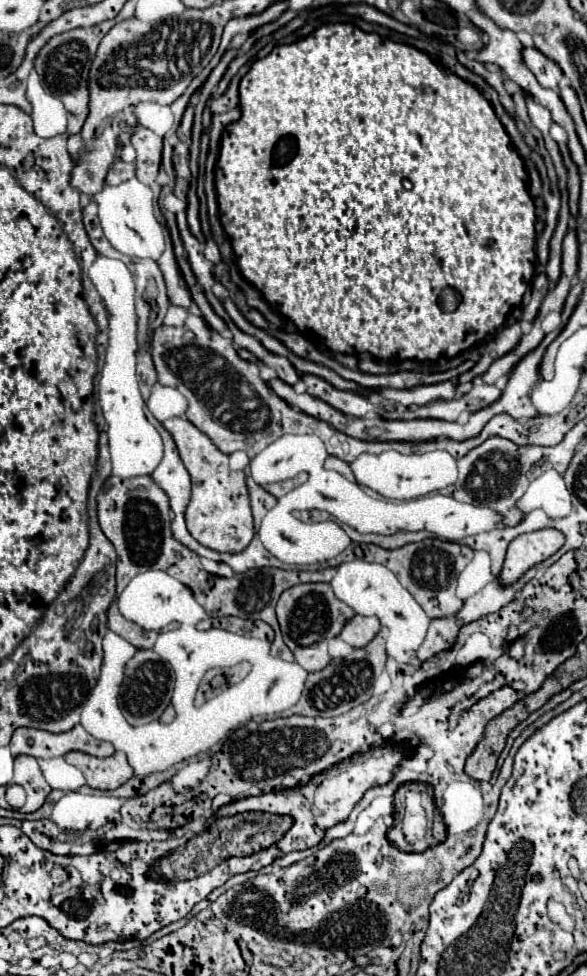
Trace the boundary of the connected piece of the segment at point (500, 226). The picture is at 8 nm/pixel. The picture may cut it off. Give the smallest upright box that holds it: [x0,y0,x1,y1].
[215,23,537,361]

